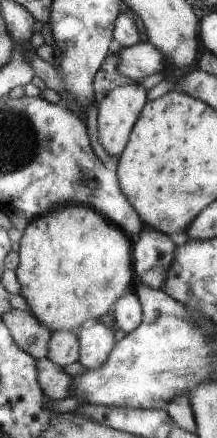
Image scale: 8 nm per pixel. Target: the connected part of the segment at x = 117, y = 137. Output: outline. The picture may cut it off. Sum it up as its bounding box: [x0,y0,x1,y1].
[98,81,148,159]

